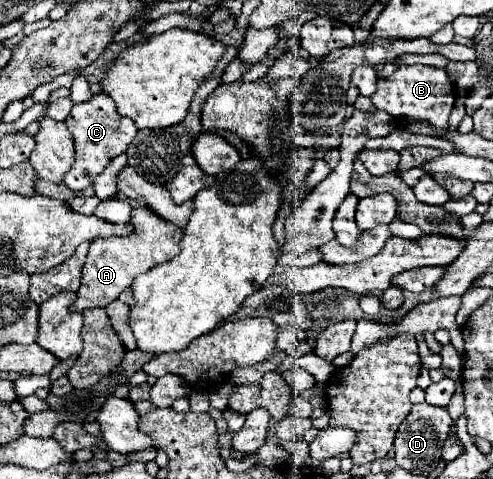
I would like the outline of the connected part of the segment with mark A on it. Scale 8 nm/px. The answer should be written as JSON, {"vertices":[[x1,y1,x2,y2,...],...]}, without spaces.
{"vertices":[[136,207,130,223,134,225,134,233,130,237,108,237,90,243,90,251,82,267,82,285,78,287,76,301,70,305,70,309,84,311,90,307,106,307,132,285,134,277,170,261,170,257,176,257,180,251,182,233,174,225,168,225,168,221,162,221,158,215,148,213,148,209]]}

